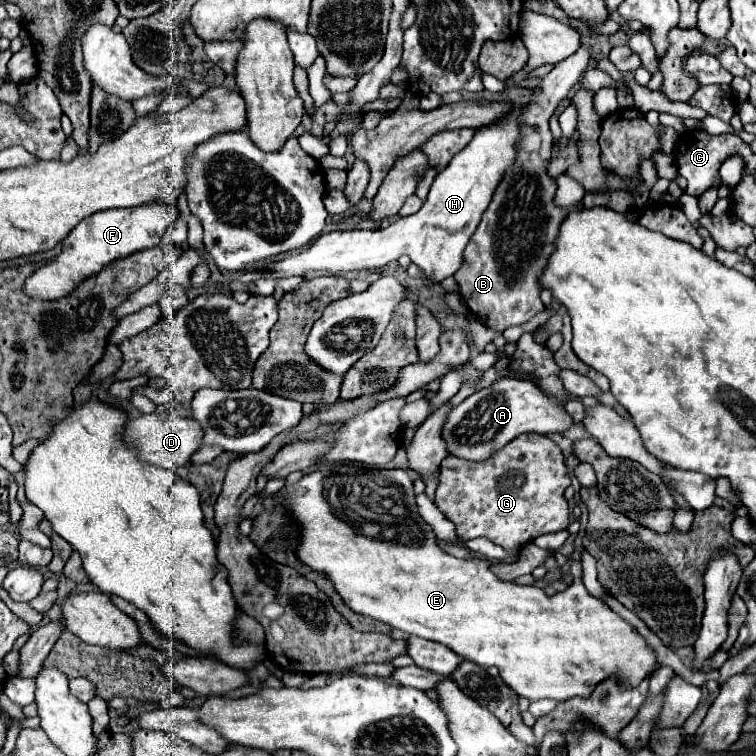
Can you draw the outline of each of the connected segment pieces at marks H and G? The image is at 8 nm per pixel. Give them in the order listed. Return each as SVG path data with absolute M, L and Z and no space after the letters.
M514 107L510 113L506 113L502 119L496 119L492 125L482 125L474 131L472 141L464 147L464 151L456 153L452 157L452 161L438 171L438 175L432 181L432 187L428 191L426 201L422 203L420 211L408 217L400 217L394 223L390 223L384 229L352 229L352 231L332 231L332 233L324 233L320 235L310 247L306 247L304 251L300 251L298 255L286 257L278 263L270 263L268 269L274 271L274 277L290 277L290 275L306 275L308 271L330 271L330 273L344 273L344 271L362 271L368 267L382 267L386 263L396 261L400 255L408 255L412 259L412 263L416 263L424 275L426 281L438 283L450 275L454 275L460 265L462 265L462 251L468 243L468 239L472 237L472 233L476 231L482 213L486 211L496 185L502 181L504 173L514 165L516 159L516 141L520 139L520 123L518 117L524 113L522 107Z
M524 435L498 449L488 461L464 461L448 455L440 465L434 505L456 525L460 541L486 537L516 553L538 535L568 527L564 499L568 485L570 475L560 447L544 435Z

